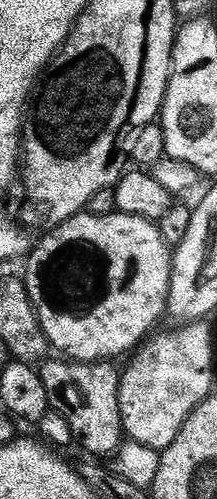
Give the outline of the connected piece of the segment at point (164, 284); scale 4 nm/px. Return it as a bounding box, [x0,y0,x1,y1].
[25,212,172,362]

